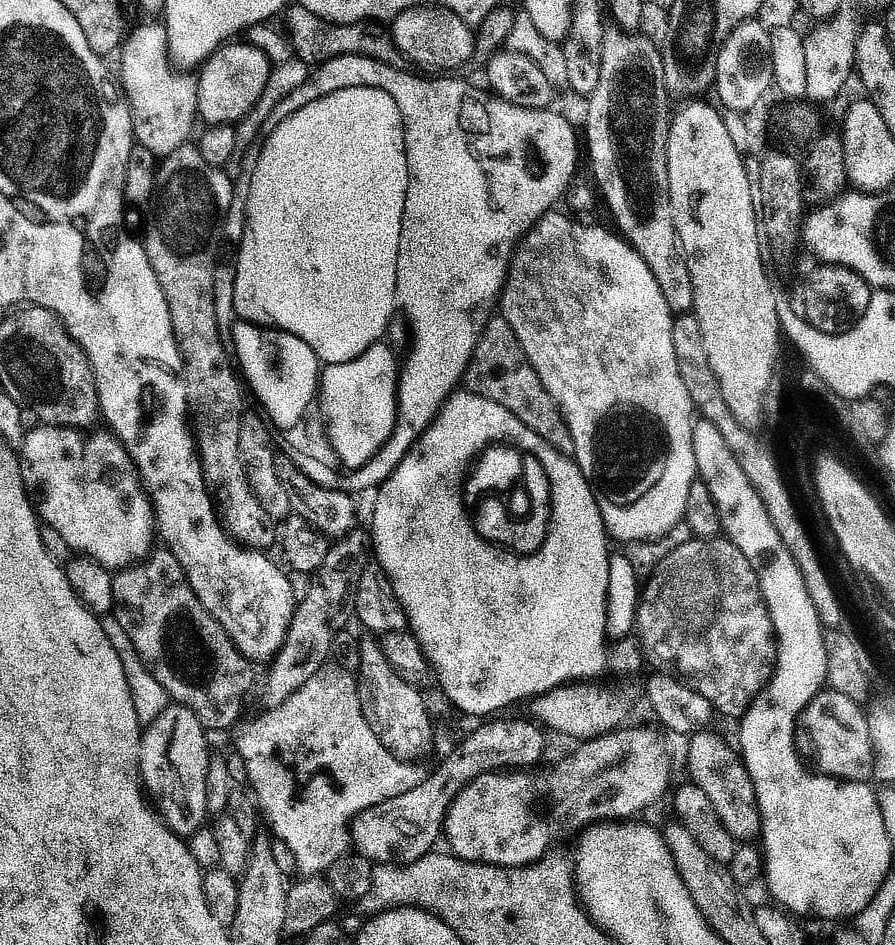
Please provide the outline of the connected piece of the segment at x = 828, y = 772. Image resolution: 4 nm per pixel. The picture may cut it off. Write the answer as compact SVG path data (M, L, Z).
M831 687L819 691L808 705L808 736L816 747L815 767L825 776L857 782L868 782L873 779L876 753L873 752L868 735L867 719L860 708L861 705L857 701Z

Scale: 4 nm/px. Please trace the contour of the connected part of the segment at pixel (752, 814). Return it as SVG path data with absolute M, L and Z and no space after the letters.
M698 730L689 737L688 772L691 783L707 796L709 807L713 808L727 835L738 842L757 839L763 828L753 780L744 759L733 745L731 747L720 735L708 730Z

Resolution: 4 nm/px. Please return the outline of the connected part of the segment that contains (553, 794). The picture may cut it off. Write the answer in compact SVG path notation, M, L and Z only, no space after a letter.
M600 752L600 756L588 756L584 764L564 768L564 772L557 772L554 767L535 774L528 770L485 771L466 784L449 806L443 831L446 840L448 836L447 847L451 855L500 868L524 868L543 861L552 844L552 824L546 817L536 816L539 800L545 800L556 816L572 816L577 812L582 819L588 820L584 822L595 821L596 814L600 818L613 817L613 807L593 803L596 800L596 768L600 768L600 772L612 772L612 764L608 764L604 752Z

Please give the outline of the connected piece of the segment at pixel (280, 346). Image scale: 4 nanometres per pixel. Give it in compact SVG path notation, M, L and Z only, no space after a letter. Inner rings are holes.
M250 322L236 324L232 330L232 348L247 387L250 386L263 408L261 411L269 418L274 428L282 426L286 432L298 432L296 436L300 438L300 430L292 428L300 420L304 412L302 408L306 408L308 402L316 402L319 393L322 365L316 352L289 332L263 328Z

